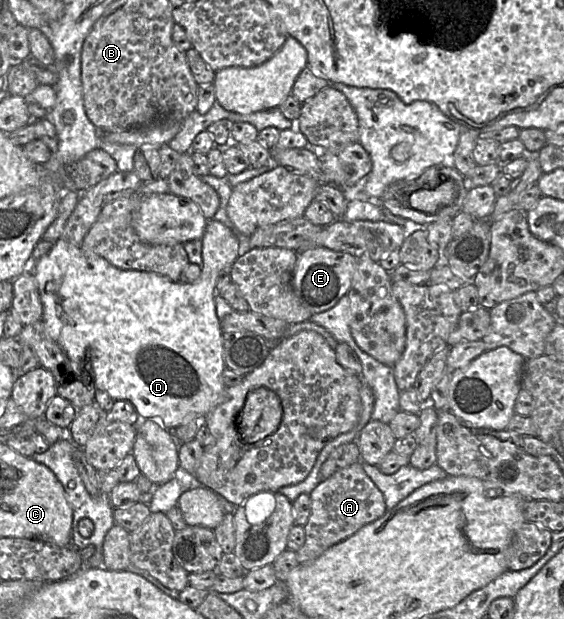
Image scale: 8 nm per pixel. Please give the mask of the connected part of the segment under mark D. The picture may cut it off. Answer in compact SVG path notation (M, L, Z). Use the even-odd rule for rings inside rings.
M214 218L207 221L204 234L200 239L202 242L202 267L200 277L193 283L183 284L156 274L154 272L139 270L119 269L107 260L92 252L86 252L81 247L75 246L66 240L59 238L51 250L42 256L35 264L32 271L38 287L40 300L43 306L41 320L49 337L57 343L68 357L71 371L75 376L81 376L82 368L89 372L93 379L96 390L105 391L114 401L127 400L131 402L139 417L152 419L160 422L167 430L174 431L182 424L188 423L197 417L206 417L217 405L225 400L226 387L222 381L222 373L226 369L223 360L223 340L220 320L216 314L215 307L215 284L219 273L229 269L238 258L239 242L235 232Z

